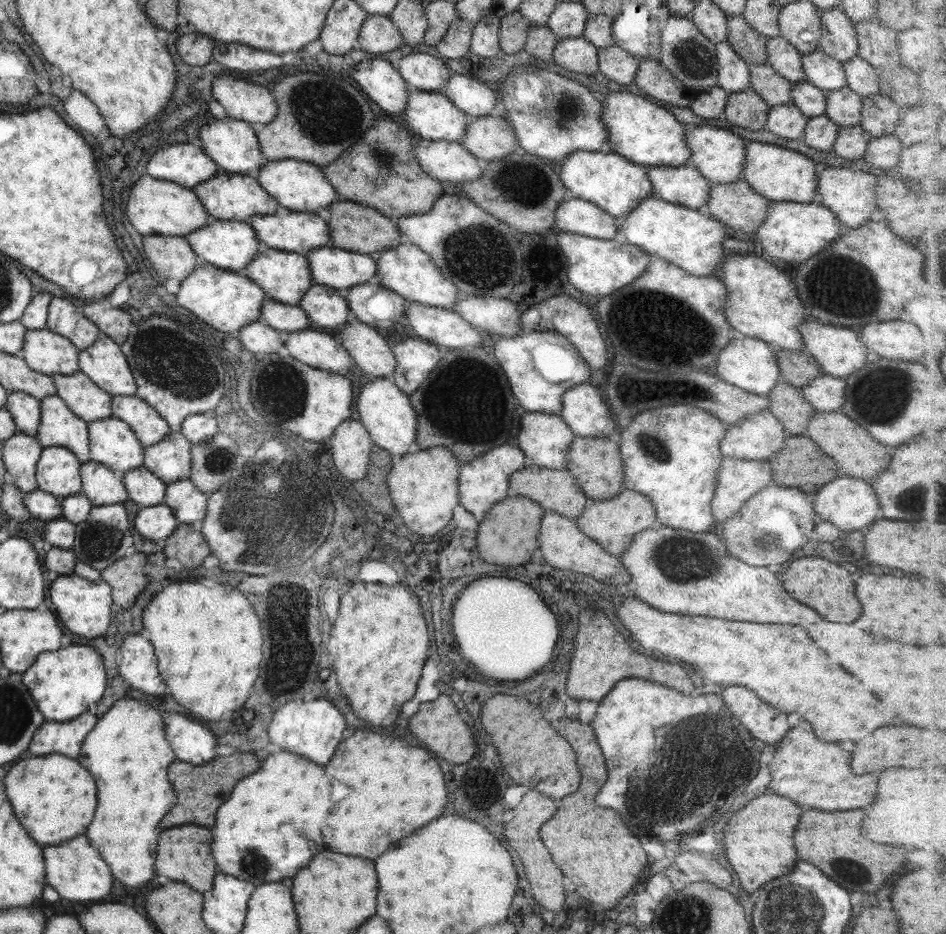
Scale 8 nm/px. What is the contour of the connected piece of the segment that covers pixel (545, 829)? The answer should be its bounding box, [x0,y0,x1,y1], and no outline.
[539,718,647,910]

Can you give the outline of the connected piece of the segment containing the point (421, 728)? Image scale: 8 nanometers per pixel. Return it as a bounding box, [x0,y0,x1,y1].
[409,694,475,764]

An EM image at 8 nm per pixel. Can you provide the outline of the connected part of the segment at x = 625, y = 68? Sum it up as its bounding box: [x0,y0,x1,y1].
[597,45,638,84]

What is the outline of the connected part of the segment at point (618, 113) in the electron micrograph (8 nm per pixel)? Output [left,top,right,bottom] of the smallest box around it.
[601,92,691,167]

